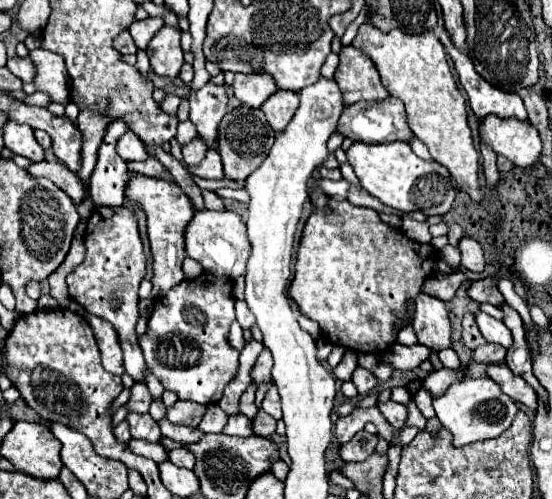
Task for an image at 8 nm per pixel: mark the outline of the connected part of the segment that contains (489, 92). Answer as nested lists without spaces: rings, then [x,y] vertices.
[[[445,30],[441,32],[439,40],[443,42],[445,50],[449,52],[449,56],[455,62],[455,70],[459,74],[461,86],[467,92],[469,104],[471,104],[477,118],[485,118],[485,114],[495,114],[495,116],[501,116],[501,118],[515,116],[521,121],[528,120],[525,104],[523,104],[523,100],[517,92],[499,90],[497,86],[493,86],[485,78],[481,78],[475,72],[473,62],[465,54],[457,52],[457,48],[453,46],[453,42],[449,40],[449,34]]]

